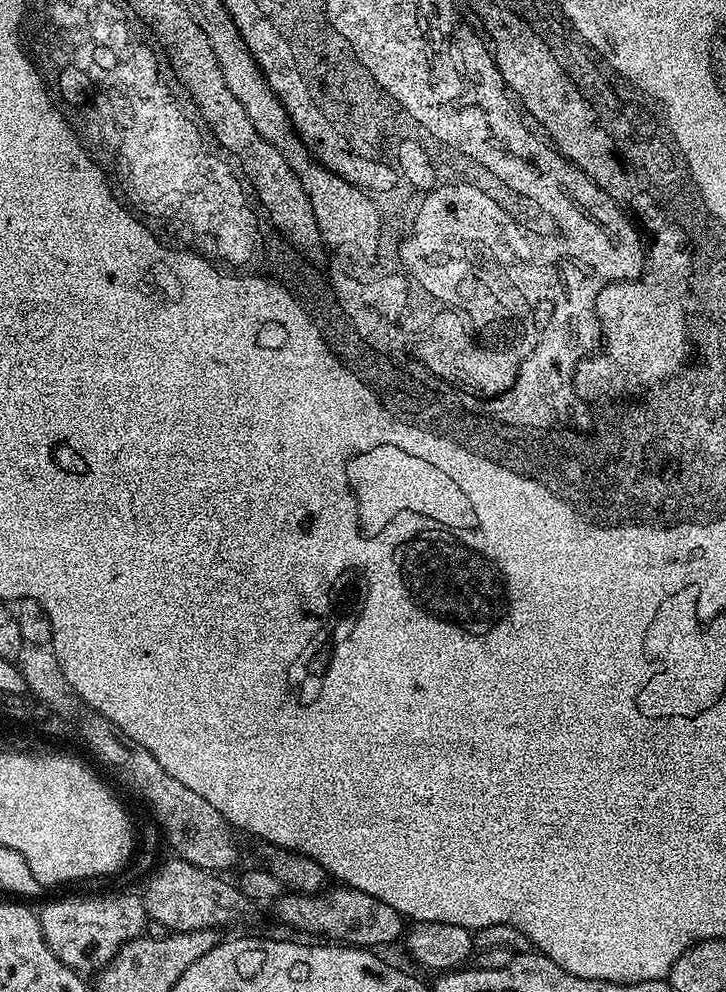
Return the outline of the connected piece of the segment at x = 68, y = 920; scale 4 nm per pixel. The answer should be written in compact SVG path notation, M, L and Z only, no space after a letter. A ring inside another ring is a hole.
M139 895L72 896L46 905L39 909L38 915L46 942L54 954L81 974L99 973L127 944L141 939L145 935L144 927L150 924L148 909Z

